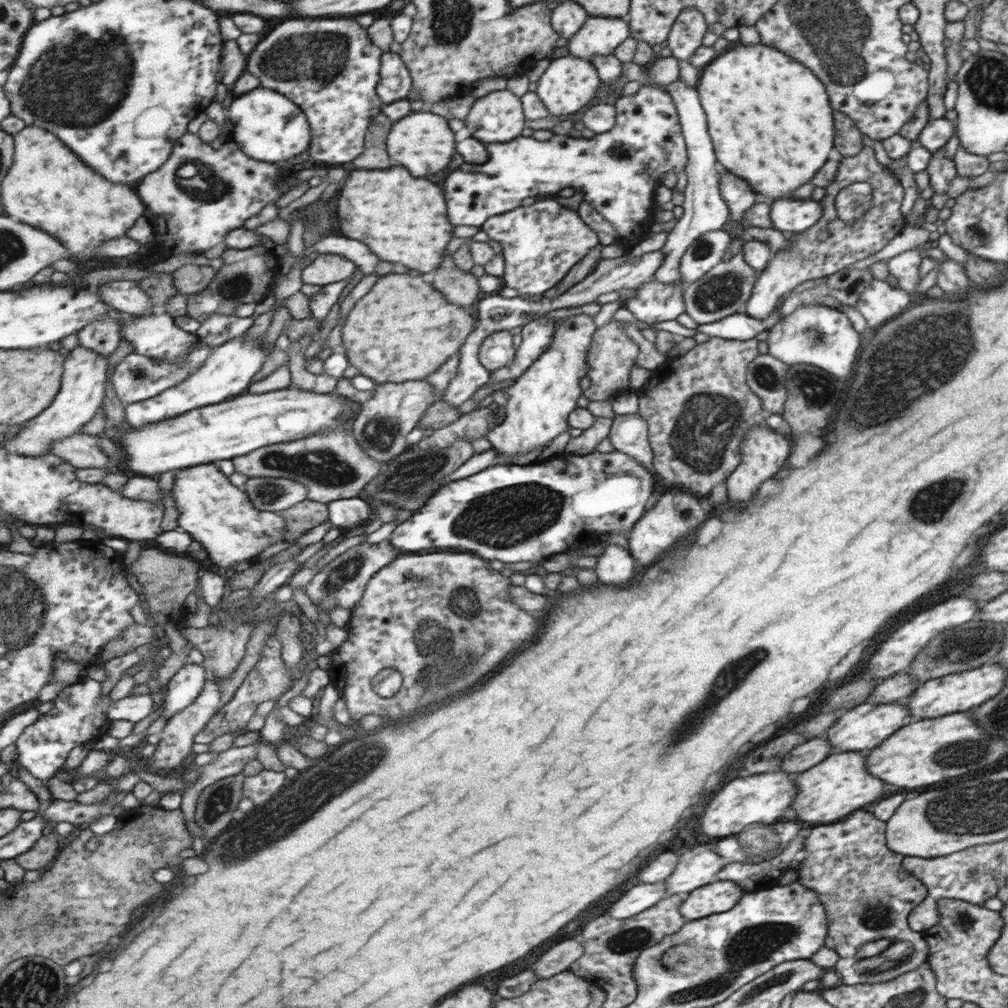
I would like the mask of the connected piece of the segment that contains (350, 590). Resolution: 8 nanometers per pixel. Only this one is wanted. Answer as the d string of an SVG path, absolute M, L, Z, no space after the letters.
M387 540L377 544L359 543L341 553L318 573L313 574L310 583L305 587L305 593L311 602L325 613L333 612L337 608L351 610L361 600L372 576L381 568L387 567L398 554L399 552Z

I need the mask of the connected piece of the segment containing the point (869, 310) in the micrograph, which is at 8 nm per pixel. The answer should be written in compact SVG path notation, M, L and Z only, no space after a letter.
M871 280L855 304L865 319L866 326L877 328L887 320L904 312L909 304L909 294L899 287L891 287L883 280Z

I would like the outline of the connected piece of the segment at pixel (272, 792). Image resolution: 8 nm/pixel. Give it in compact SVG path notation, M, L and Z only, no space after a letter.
M263 769L261 772L247 776L243 784L245 797L252 800L255 806L261 807L269 800L273 800L289 784L285 778L285 772L276 772Z

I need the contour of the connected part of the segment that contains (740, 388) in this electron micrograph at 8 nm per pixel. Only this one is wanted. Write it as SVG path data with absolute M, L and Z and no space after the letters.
M755 337L749 340L713 338L696 344L675 360L667 362L667 377L655 386L645 384L639 388L637 413L647 423L647 440L652 451L652 466L669 490L696 494L709 494L713 486L721 484L742 462L741 442L751 426L765 426L765 412L761 401L745 382L747 364L759 354Z

